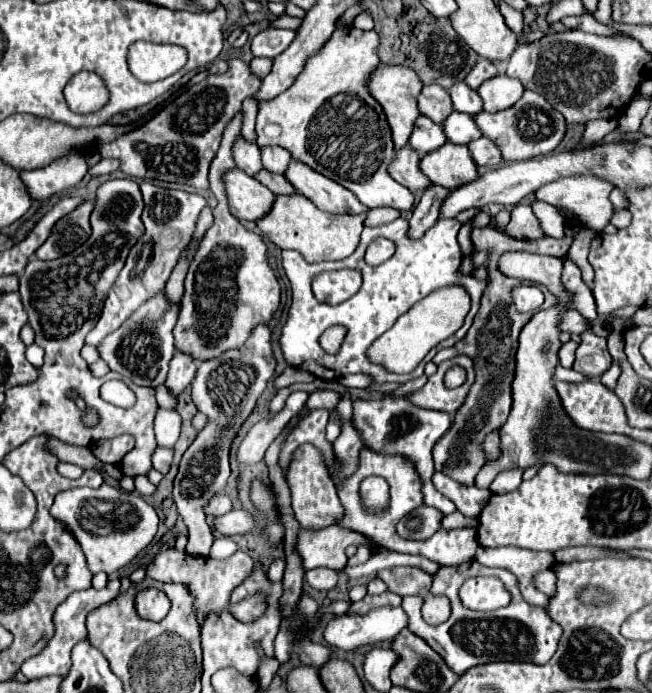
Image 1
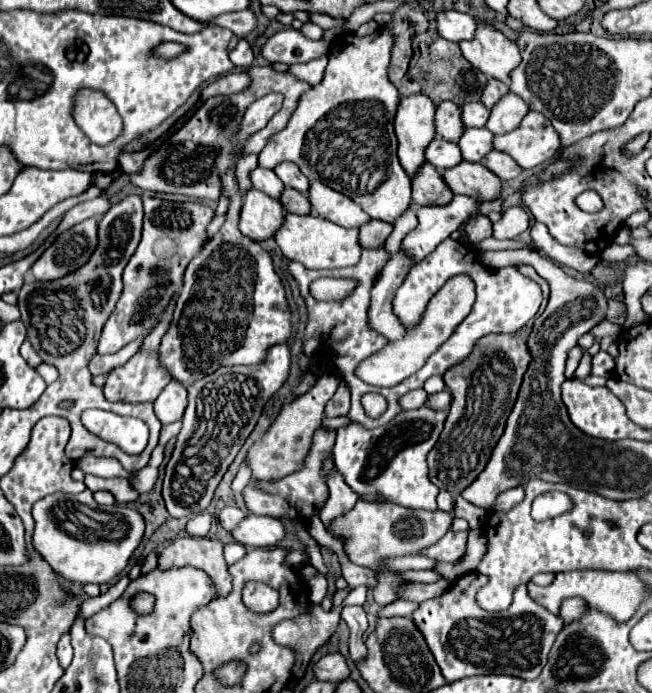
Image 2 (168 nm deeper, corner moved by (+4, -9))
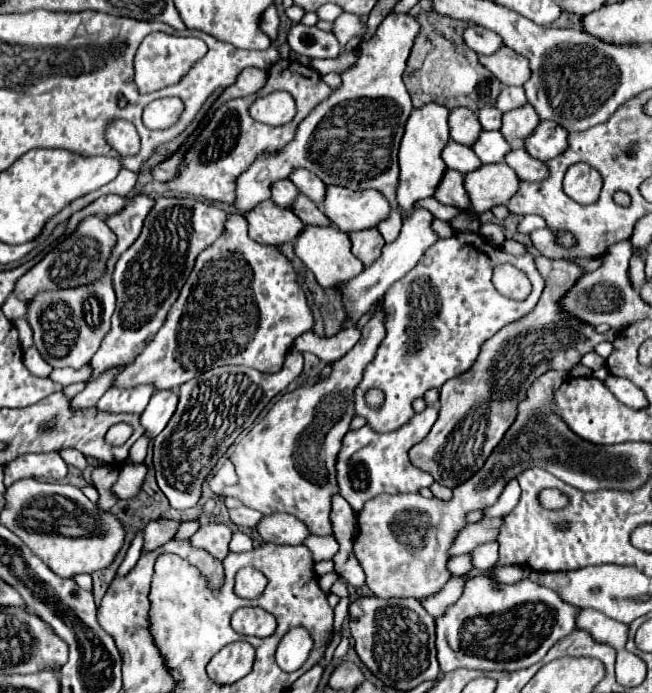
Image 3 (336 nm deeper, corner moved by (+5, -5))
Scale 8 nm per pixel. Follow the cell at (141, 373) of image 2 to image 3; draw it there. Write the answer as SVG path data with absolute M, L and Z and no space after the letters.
M152 384L132 386L132 388L112 386L98 400L96 408L98 410L108 410L108 412L136 412L136 414L142 414L144 408L148 406L152 394L154 394L154 386Z

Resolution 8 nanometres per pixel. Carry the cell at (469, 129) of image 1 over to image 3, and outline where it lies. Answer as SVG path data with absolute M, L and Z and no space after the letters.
M482 130L478 140L472 144L474 154L482 160L482 164L492 164L492 162L502 162L510 146L502 138L500 132L486 132Z

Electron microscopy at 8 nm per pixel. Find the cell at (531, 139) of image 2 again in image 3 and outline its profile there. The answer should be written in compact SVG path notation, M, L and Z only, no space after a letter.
M540 120L534 132L526 136L524 148L536 160L550 160L566 150L566 138L568 132L560 124L554 124L554 120Z

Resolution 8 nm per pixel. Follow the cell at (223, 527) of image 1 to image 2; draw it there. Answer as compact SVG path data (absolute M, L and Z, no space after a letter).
M251 514L231 534L243 546L269 548L271 542L281 542L285 538L285 526L277 518Z

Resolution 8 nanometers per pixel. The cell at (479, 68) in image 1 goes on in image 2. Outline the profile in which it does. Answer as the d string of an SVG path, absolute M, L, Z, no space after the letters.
M489 78L489 84L487 84L487 88L483 90L481 102L483 102L487 108L493 108L493 106L501 100L501 96L505 96L505 94L509 94L509 86L507 86L505 82L499 82L499 80Z

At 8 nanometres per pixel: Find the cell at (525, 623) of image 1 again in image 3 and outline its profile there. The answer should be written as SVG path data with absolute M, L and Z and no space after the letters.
M478 574L466 582L458 602L448 606L446 614L436 618L436 650L438 650L440 670L446 674L456 668L508 670L508 672L530 668L532 664L540 662L546 656L550 646L554 646L562 636L566 636L570 630L576 628L574 624L576 614L578 614L576 606L558 600L558 596L550 592L550 588L538 586L532 580L522 580L510 586L502 584L500 590L494 590L488 582L488 576Z

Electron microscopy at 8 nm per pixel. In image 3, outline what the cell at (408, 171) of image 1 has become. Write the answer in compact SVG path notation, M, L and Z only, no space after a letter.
M450 168L444 172L440 184L436 186L434 198L440 204L448 204L448 206L456 206L456 208L470 208L468 194L464 190L464 176Z

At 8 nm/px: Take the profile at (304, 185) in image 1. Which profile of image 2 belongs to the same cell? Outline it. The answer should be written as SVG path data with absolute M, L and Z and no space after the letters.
M317 180L311 182L309 200L321 218L331 220L343 228L359 228L371 220L367 212L363 212L363 208L359 208L353 200L347 200L347 196L327 188Z

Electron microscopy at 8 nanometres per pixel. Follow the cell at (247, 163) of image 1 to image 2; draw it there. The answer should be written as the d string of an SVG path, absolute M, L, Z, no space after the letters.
M255 168L251 172L251 182L257 190L261 190L267 196L277 198L277 200L283 194L283 188L285 188L285 184L279 180L279 176L273 170L263 170L263 168Z

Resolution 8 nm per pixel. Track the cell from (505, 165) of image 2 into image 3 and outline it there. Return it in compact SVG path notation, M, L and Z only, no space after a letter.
M510 150L504 156L504 162L518 174L520 180L534 182L534 180L546 178L546 166L542 162L534 160L532 156L528 156L526 150Z

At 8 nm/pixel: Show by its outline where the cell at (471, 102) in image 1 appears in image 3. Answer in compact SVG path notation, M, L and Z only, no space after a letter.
M494 106L478 110L478 120L484 130L500 130L500 118L502 118L502 112L498 112L498 108Z

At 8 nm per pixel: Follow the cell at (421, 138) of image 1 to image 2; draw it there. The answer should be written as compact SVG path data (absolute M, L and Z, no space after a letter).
M435 138L427 146L427 162L435 164L439 170L447 170L447 168L453 168L459 162L463 162L463 156L461 156L457 144L451 144L443 138Z

